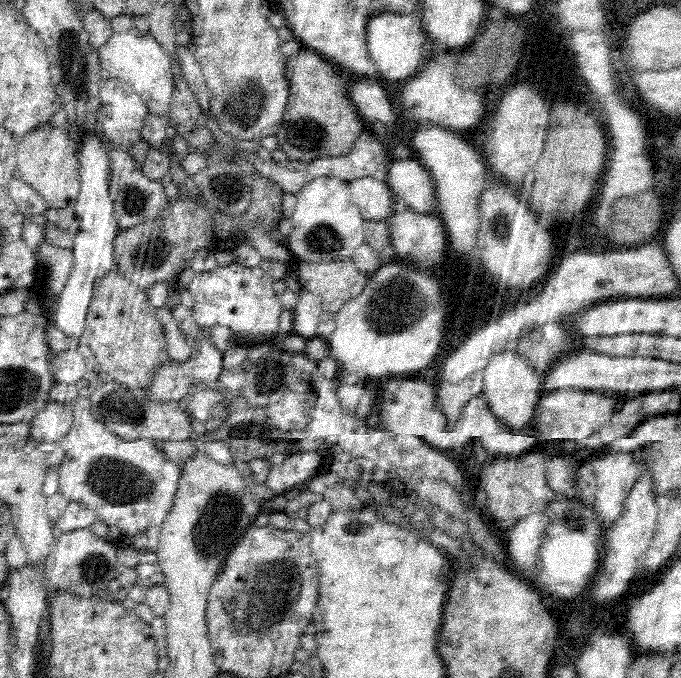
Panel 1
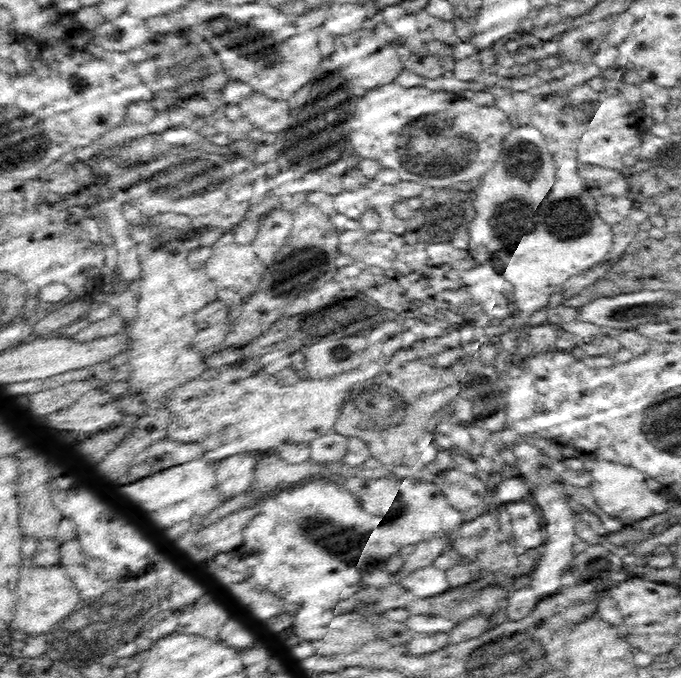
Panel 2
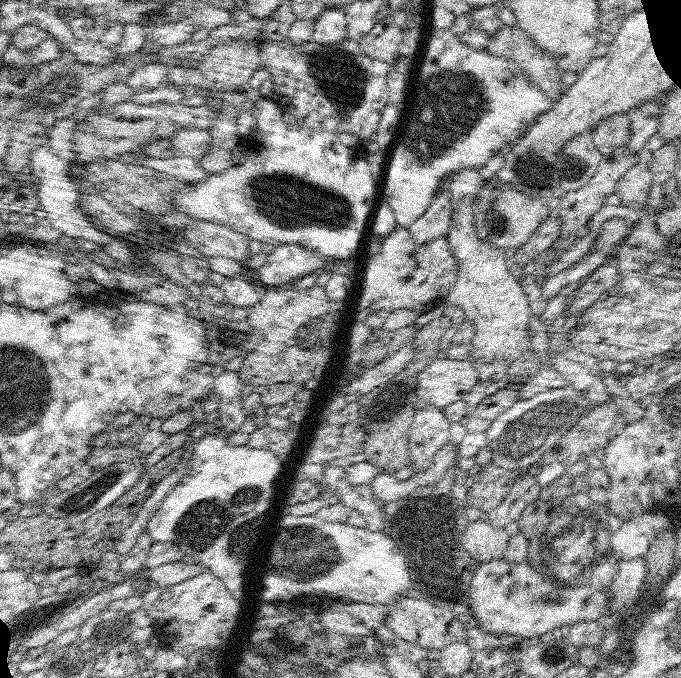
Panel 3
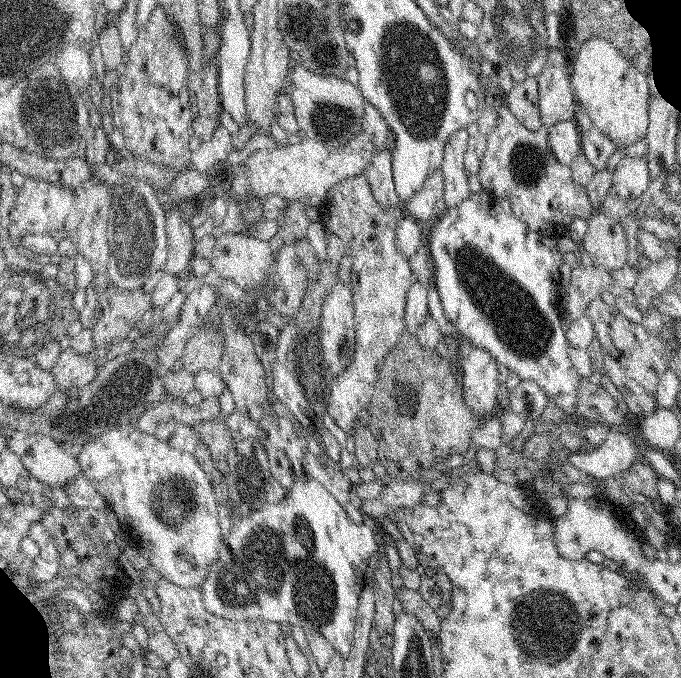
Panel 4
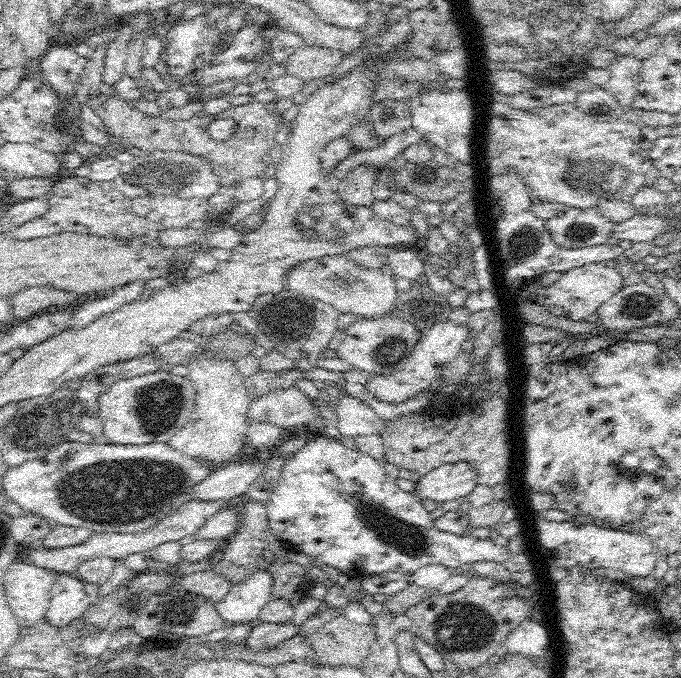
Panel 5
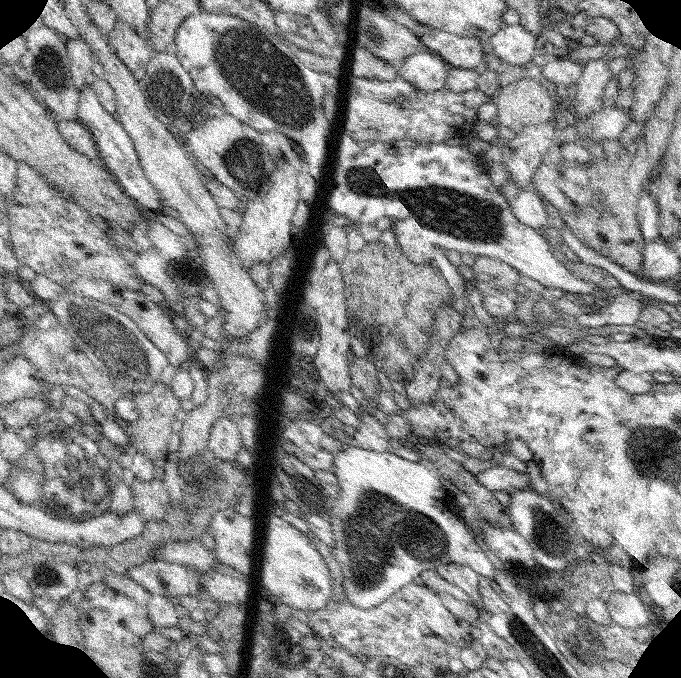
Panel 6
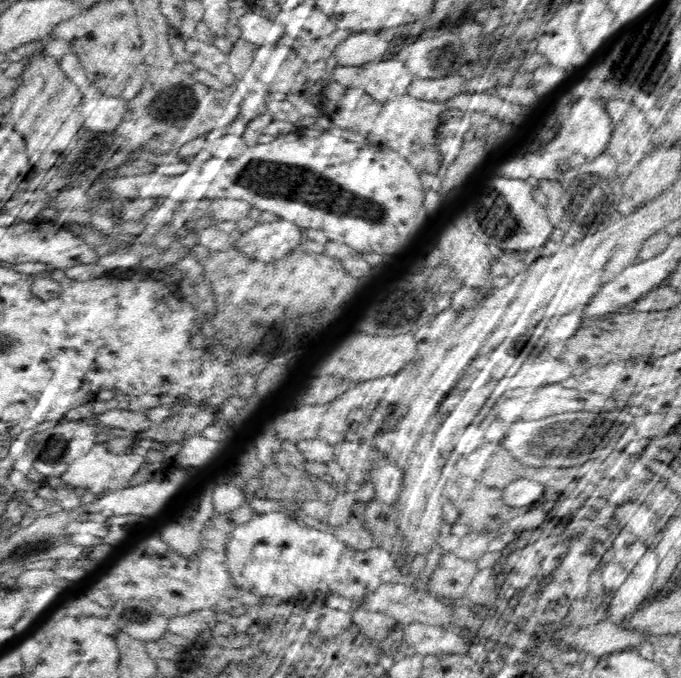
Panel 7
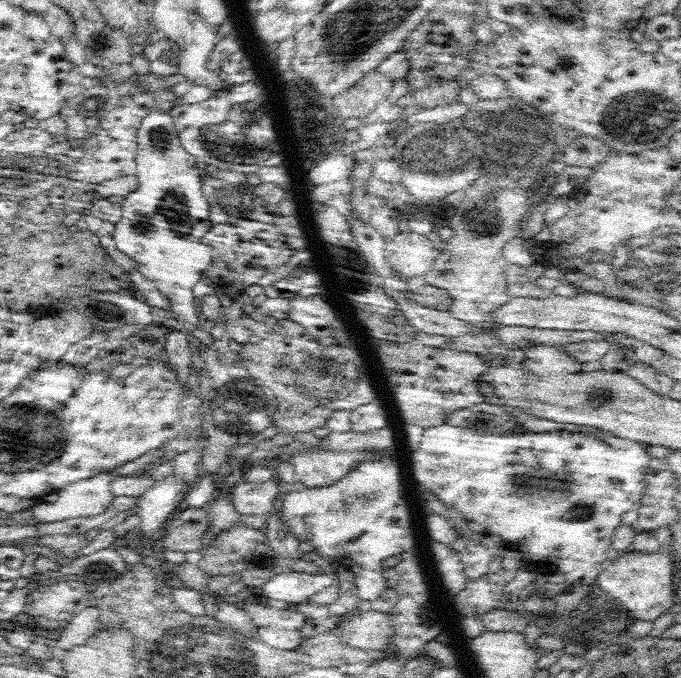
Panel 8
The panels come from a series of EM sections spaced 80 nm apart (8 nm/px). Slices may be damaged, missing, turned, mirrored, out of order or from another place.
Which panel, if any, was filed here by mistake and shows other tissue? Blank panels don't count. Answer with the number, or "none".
1

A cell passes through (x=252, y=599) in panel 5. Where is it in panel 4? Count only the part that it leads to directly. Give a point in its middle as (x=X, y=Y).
(x=564, y=138)

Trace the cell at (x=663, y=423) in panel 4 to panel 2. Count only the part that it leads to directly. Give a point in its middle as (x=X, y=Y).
(x=555, y=555)

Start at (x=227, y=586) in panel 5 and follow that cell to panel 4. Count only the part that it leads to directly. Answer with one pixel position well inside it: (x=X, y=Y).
(x=523, y=99)

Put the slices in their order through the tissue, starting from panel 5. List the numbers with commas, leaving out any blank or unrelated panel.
5, 7, 6, 4, 3, 2, 8

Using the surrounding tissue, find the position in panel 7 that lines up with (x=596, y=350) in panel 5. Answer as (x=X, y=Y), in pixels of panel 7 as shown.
(x=75, y=408)

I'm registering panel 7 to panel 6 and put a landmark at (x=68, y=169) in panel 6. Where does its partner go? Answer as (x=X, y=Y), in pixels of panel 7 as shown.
(x=665, y=327)

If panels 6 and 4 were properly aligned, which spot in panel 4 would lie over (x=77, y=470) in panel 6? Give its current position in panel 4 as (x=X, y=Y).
(x=28, y=314)

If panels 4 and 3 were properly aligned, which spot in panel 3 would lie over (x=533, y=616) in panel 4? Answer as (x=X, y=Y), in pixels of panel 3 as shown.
(x=24, y=392)

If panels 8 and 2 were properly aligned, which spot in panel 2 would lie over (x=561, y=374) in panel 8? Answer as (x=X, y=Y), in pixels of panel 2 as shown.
(x=67, y=424)

